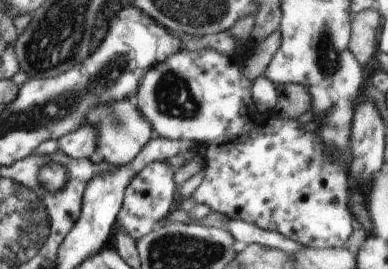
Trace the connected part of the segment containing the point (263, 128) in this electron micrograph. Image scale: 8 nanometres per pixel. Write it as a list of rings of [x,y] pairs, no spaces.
[[[183,50],[177,54],[173,54],[173,56],[167,58],[165,62],[159,62],[159,64],[153,66],[151,70],[147,70],[147,74],[143,74],[143,78],[139,80],[139,90],[137,90],[138,109],[145,117],[145,120],[151,125],[155,136],[173,140],[187,138],[187,140],[191,140],[191,142],[197,142],[197,145],[201,148],[205,156],[205,176],[203,176],[203,181],[189,198],[179,200],[178,205],[181,207],[181,210],[185,210],[187,214],[191,215],[194,206],[207,204],[211,213],[223,214],[233,220],[251,222],[251,224],[256,224],[263,230],[279,232],[279,234],[283,234],[283,236],[289,238],[289,240],[300,242],[304,247],[314,249],[345,247],[349,236],[351,236],[353,232],[356,232],[353,218],[351,218],[351,212],[347,210],[347,198],[349,198],[347,168],[345,168],[343,164],[339,164],[337,158],[335,158],[335,160],[329,160],[327,148],[323,146],[323,140],[317,136],[316,132],[307,132],[307,130],[303,128],[304,124],[299,122],[299,120],[281,118],[281,116],[277,116],[274,112],[259,112],[255,108],[255,103],[253,103],[253,98],[251,97],[252,84],[253,81],[243,76],[238,61],[229,56],[225,56],[225,54],[221,54],[221,52],[217,52],[217,50],[199,50],[199,52]]]

